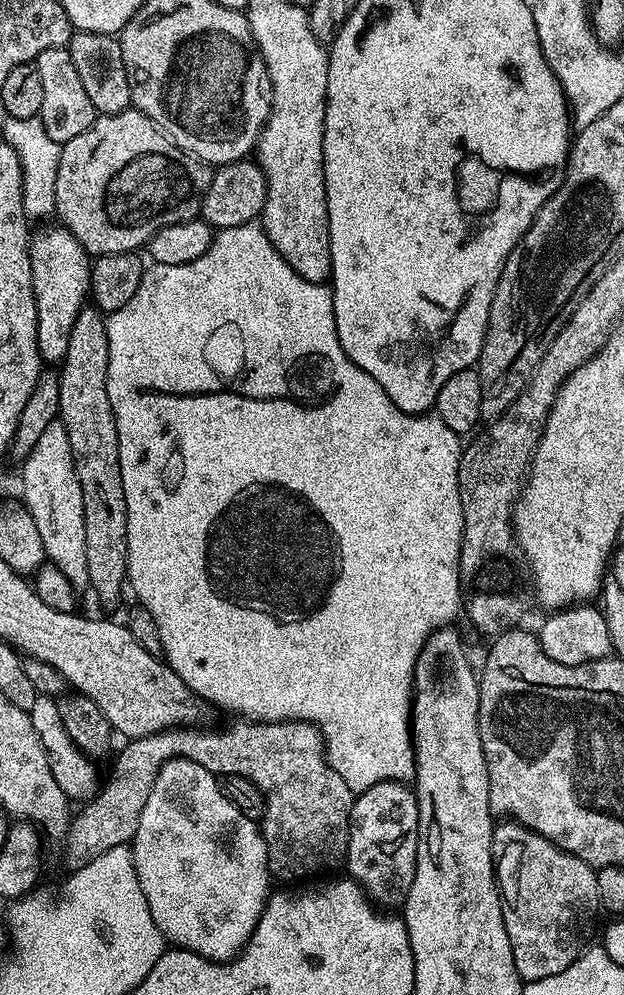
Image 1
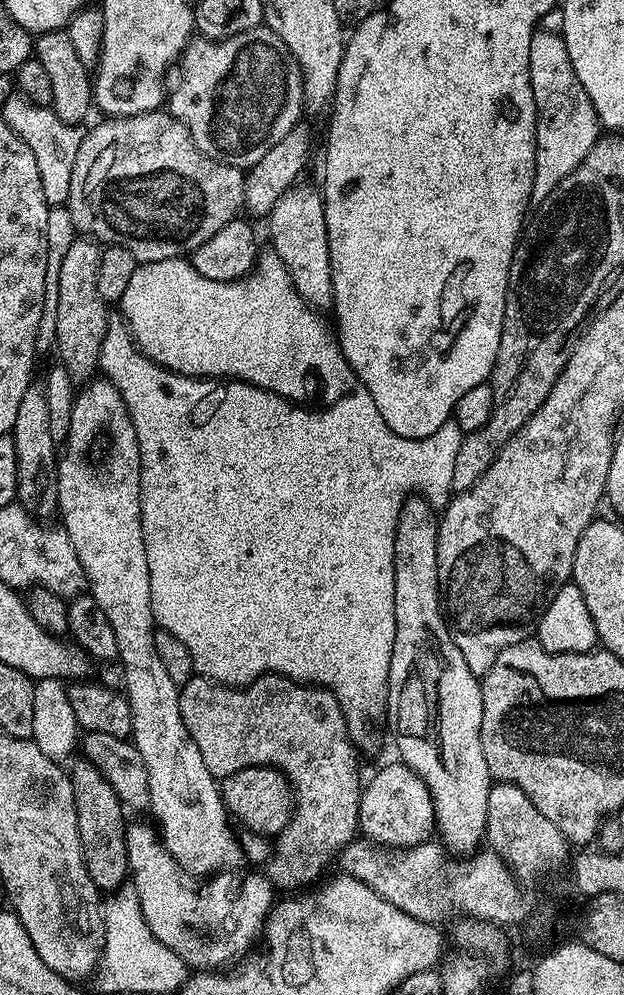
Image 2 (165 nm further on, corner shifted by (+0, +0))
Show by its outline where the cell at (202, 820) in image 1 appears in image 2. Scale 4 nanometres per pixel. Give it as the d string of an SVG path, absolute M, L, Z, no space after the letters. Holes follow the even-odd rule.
M96 378L91 382L85 383L83 387L77 391L72 401L72 414L70 420L70 430L62 441L62 451L58 456L56 466L56 477L58 478L58 516L62 521L62 526L66 530L66 534L70 538L70 542L74 546L74 554L78 554L78 562L82 562L82 570L86 581L86 588L90 595L98 602L98 606L102 606L102 611L106 613L106 618L110 621L110 627L114 630L114 639L118 642L118 664L124 667L124 685L122 691L130 702L130 714L132 715L132 734L131 743L136 745L138 754L142 754L142 762L146 766L146 774L148 775L148 805L151 819L154 821L155 827L158 829L160 841L164 844L164 849L176 859L180 871L192 878L208 878L213 874L221 872L232 872L236 870L239 864L245 863L244 849L240 847L237 833L232 833L234 829L233 821L230 819L228 809L224 807L224 797L220 794L220 784L217 777L210 774L210 770L206 770L204 759L202 758L202 750L198 750L198 746L194 742L194 738L186 730L186 722L182 722L182 710L180 709L180 688L175 684L173 679L169 677L169 672L165 671L165 666L158 658L156 646L154 646L154 638L158 625L154 614L152 613L152 603L150 602L150 566L146 558L146 542L142 534L142 510L140 509L140 443L134 434L134 422L128 413L122 394L118 394L118 390L107 378Z

